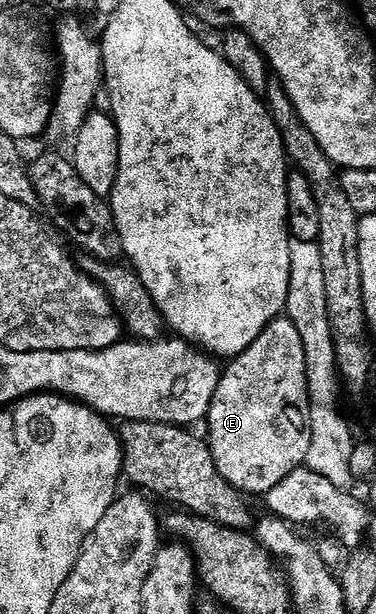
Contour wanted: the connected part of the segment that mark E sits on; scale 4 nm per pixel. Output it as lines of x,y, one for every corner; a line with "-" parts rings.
281,316
229,366
206,419
206,441
218,472
231,486
248,496
265,496
307,460
311,432
306,348
298,328

